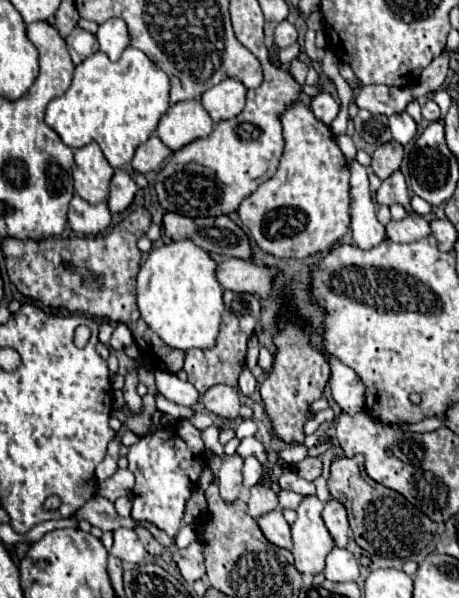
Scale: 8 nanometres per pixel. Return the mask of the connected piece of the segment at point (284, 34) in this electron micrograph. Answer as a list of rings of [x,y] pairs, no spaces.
[[[281,21],[275,27],[275,45],[279,49],[283,49],[283,47],[289,47],[291,43],[295,43],[295,41],[297,41],[297,29],[293,27],[293,23]]]

